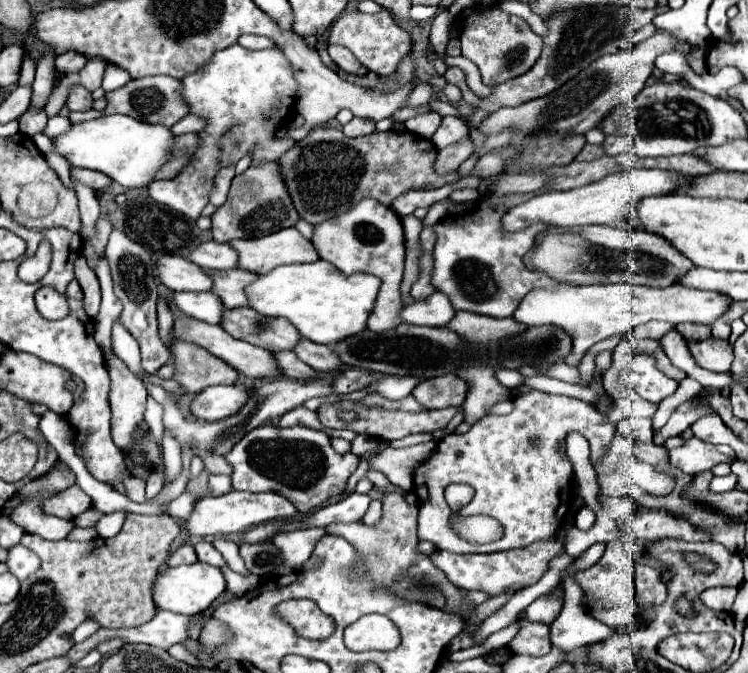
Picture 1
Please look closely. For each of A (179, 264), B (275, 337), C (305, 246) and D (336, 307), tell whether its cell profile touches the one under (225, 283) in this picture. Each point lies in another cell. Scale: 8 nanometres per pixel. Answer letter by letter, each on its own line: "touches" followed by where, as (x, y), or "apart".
A: touches (210, 278)
B: touches (236, 307)
C: touches (248, 270)
D: touches (247, 286)

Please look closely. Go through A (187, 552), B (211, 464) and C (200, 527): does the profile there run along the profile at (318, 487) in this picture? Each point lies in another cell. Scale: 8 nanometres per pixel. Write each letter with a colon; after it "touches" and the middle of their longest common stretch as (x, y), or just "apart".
A: apart
B: touches (229, 465)
C: touches (274, 492)

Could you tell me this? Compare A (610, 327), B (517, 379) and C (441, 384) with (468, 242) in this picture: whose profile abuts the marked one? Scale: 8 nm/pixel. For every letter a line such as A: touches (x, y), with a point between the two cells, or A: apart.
A: touches (530, 292)
B: apart
C: apart

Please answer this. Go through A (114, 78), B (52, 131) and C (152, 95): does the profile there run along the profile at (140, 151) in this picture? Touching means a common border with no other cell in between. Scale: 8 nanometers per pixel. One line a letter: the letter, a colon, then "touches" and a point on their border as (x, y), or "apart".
A: apart
B: touches (64, 133)
C: touches (137, 119)

